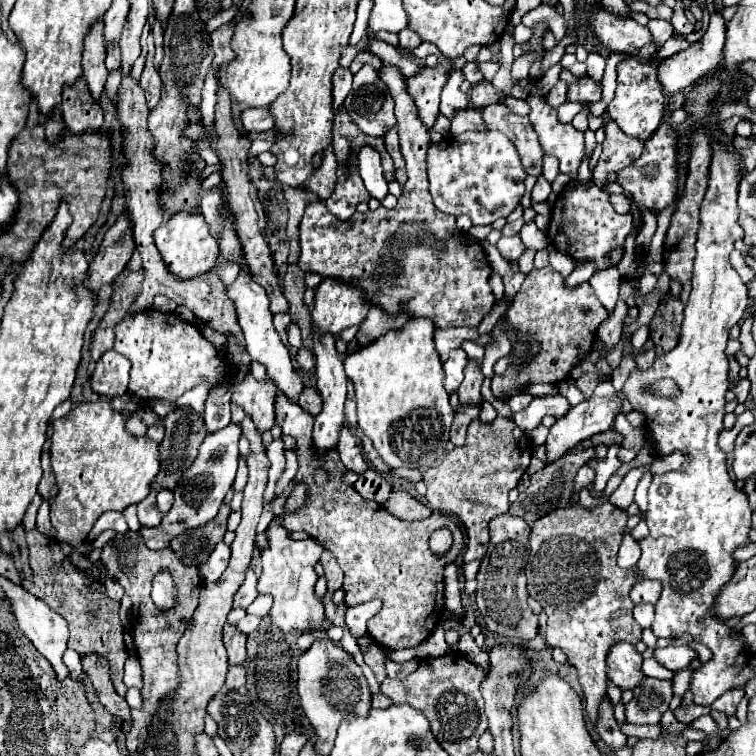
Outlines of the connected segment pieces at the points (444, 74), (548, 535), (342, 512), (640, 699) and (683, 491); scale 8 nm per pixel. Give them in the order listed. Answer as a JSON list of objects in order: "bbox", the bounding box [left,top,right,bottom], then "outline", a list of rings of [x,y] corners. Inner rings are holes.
[{"bbox":[406,58,454,128],"outline":[[[440,58],[434,68],[420,68],[412,78],[406,78],[406,90],[414,98],[418,116],[426,128],[432,128],[438,118],[440,92],[448,80],[448,74],[454,70],[452,58]]]},{"bbox":[526,502,644,722],"outline":[[[578,502],[566,506],[566,508],[556,508],[552,512],[548,512],[546,516],[538,518],[534,524],[532,524],[532,532],[530,532],[530,558],[528,558],[528,564],[526,564],[526,576],[528,576],[528,594],[536,600],[540,600],[540,604],[544,606],[544,612],[548,614],[548,630],[546,630],[546,642],[548,646],[552,648],[560,648],[566,656],[568,656],[568,662],[578,670],[578,678],[580,678],[580,684],[582,684],[582,690],[584,690],[584,696],[586,696],[586,712],[590,716],[592,722],[596,722],[596,714],[598,714],[598,704],[600,700],[606,696],[606,654],[610,650],[612,644],[616,642],[632,642],[636,644],[640,638],[642,638],[642,626],[632,618],[632,608],[634,608],[634,602],[630,600],[630,590],[636,582],[644,580],[636,568],[620,568],[616,564],[616,554],[618,554],[618,548],[620,548],[620,542],[622,542],[622,528],[626,526],[626,520],[628,520],[628,514],[620,508],[616,508],[614,504],[610,502],[604,502],[600,506],[594,506],[592,510],[588,508],[582,508]]]},{"bbox":[272,394,464,650],"outline":[[[278,394],[276,398],[276,424],[282,428],[282,434],[290,434],[296,438],[298,444],[298,462],[300,468],[294,476],[294,480],[286,486],[286,490],[282,494],[278,494],[272,502],[272,514],[274,516],[284,516],[282,518],[282,526],[286,530],[302,530],[308,536],[316,538],[326,550],[330,550],[340,568],[344,570],[344,590],[346,590],[346,606],[356,606],[362,602],[368,602],[372,598],[382,598],[382,612],[378,612],[374,618],[368,620],[368,634],[370,638],[386,648],[398,650],[398,648],[414,648],[418,644],[422,644],[432,630],[436,628],[436,624],[442,620],[442,612],[444,612],[444,566],[454,562],[462,550],[464,550],[464,534],[460,530],[460,524],[456,518],[442,514],[442,512],[432,512],[430,518],[420,520],[420,522],[404,522],[398,520],[396,516],[392,516],[388,510],[380,510],[378,502],[372,500],[364,500],[354,486],[344,484],[342,476],[348,472],[344,464],[340,464],[340,458],[336,454],[336,450],[324,452],[324,454],[316,454],[314,446],[312,446],[312,426],[314,426],[314,416],[308,414],[306,410],[302,410],[296,402],[288,400],[284,394]],[[324,466],[330,470],[330,480],[326,486],[316,486],[314,482],[314,470]],[[298,482],[304,482],[308,486],[308,496],[304,500],[304,504],[296,510],[296,512],[286,512],[286,500],[292,494],[294,486]],[[436,528],[450,528],[454,534],[454,546],[450,550],[450,554],[446,554],[444,558],[436,558],[430,548],[428,548],[428,538]]]},{"bbox":[626,678,672,724],"outline":[[[642,678],[634,688],[634,698],[626,704],[626,722],[660,724],[660,718],[668,710],[672,698],[672,680]]]},{"bbox":[622,144,754,706],"outline":[[[714,144],[714,156],[712,156],[712,164],[710,164],[708,190],[706,190],[704,202],[702,202],[702,206],[700,206],[700,230],[698,230],[698,242],[696,242],[696,260],[694,260],[692,292],[690,292],[690,300],[688,300],[688,304],[686,304],[686,308],[684,308],[684,322],[682,322],[682,332],[680,332],[678,346],[676,346],[674,350],[670,350],[670,352],[660,354],[648,370],[638,370],[638,368],[632,370],[630,376],[628,376],[628,380],[626,380],[626,384],[624,384],[624,388],[622,388],[622,396],[632,404],[632,408],[638,410],[638,412],[642,412],[642,414],[646,416],[646,432],[648,432],[648,436],[654,440],[654,448],[656,448],[658,456],[668,456],[668,454],[672,454],[674,450],[680,450],[680,452],[686,456],[684,466],[682,466],[684,470],[666,472],[666,474],[656,474],[654,480],[652,480],[652,484],[650,484],[650,490],[648,490],[648,510],[644,512],[644,520],[646,520],[646,524],[648,524],[648,528],[650,528],[650,536],[648,536],[646,540],[640,540],[642,556],[640,556],[640,560],[638,560],[638,568],[640,568],[640,572],[642,572],[644,578],[648,578],[648,580],[656,578],[656,580],[662,582],[662,588],[664,588],[664,590],[662,590],[662,596],[660,596],[660,600],[658,600],[658,604],[656,604],[656,618],[654,618],[654,624],[652,624],[654,634],[656,634],[656,636],[662,636],[662,638],[668,638],[668,636],[682,636],[682,634],[690,632],[696,642],[708,644],[708,648],[710,648],[712,654],[714,654],[714,658],[712,658],[710,662],[706,662],[706,664],[702,664],[698,670],[694,670],[692,684],[690,684],[690,690],[692,690],[692,694],[694,694],[694,702],[696,702],[696,704],[702,704],[702,706],[710,706],[716,698],[720,698],[724,692],[728,692],[728,690],[732,690],[732,688],[744,688],[746,682],[748,682],[750,678],[754,678],[754,668],[752,668],[752,664],[750,664],[750,656],[752,656],[752,654],[748,652],[748,648],[746,648],[746,644],[744,644],[744,636],[740,634],[738,638],[732,638],[732,636],[730,636],[730,626],[728,626],[726,622],[718,622],[718,618],[712,618],[712,614],[710,614],[710,608],[712,608],[712,602],[714,602],[716,594],[720,592],[720,588],[724,586],[724,582],[728,582],[728,578],[732,578],[732,574],[734,574],[734,570],[736,570],[736,564],[738,564],[738,562],[732,558],[732,552],[734,552],[736,548],[748,544],[750,518],[752,518],[752,510],[750,510],[750,504],[748,504],[748,496],[746,496],[744,488],[738,488],[736,482],[728,476],[726,454],[724,454],[724,452],[720,450],[720,446],[718,446],[718,436],[720,436],[720,432],[724,430],[722,420],[724,420],[724,414],[726,414],[726,412],[724,412],[724,406],[726,406],[724,394],[728,392],[728,358],[726,358],[726,354],[724,354],[724,348],[726,348],[726,344],[728,344],[728,330],[730,330],[734,324],[738,324],[738,322],[742,320],[744,310],[746,310],[746,306],[748,306],[748,294],[746,294],[748,290],[746,290],[746,284],[740,280],[738,272],[734,272],[734,268],[732,268],[732,264],[730,264],[730,260],[728,260],[730,252],[734,250],[734,240],[738,240],[738,238],[744,236],[744,230],[742,230],[742,226],[738,224],[738,206],[736,206],[736,198],[738,198],[738,176],[740,176],[740,172],[742,172],[742,166],[740,166],[740,160],[736,158],[736,154],[730,154],[730,152],[726,152],[720,144]],[[662,378],[672,378],[672,380],[676,382],[676,386],[678,386],[678,390],[680,390],[680,394],[678,394],[676,398],[656,396],[656,394],[652,392],[652,384],[658,382],[658,380],[662,380]],[[660,484],[668,484],[668,486],[670,486],[670,494],[668,494],[668,496],[660,496],[660,494],[658,494]]]}]

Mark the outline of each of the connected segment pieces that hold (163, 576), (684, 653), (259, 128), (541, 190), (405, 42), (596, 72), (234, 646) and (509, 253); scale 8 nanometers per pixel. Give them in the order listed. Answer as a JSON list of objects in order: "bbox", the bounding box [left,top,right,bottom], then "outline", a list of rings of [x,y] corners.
[{"bbox":[154,570,178,612],"outline":[[[162,570],[154,576],[154,604],[164,612],[178,604],[178,590],[170,570]]]},{"bbox":[654,646,698,670],"outline":[[[668,646],[668,648],[656,648],[654,656],[660,664],[668,666],[670,670],[686,668],[692,660],[698,658],[698,654],[690,646]]]},{"bbox":[242,108,274,132],"outline":[[[248,108],[242,112],[242,124],[246,132],[264,132],[274,126],[274,116],[270,108]]]},{"bbox":[532,176,552,202],"outline":[[[538,176],[536,186],[532,188],[532,202],[546,202],[548,196],[550,196],[550,192],[552,192],[550,182],[544,176]]]},{"bbox":[398,28,422,50],"outline":[[[410,28],[402,30],[398,36],[400,36],[400,46],[402,46],[402,48],[406,48],[406,50],[414,50],[416,46],[420,46],[420,44],[422,44],[420,36],[418,36],[416,32],[412,32]]]},{"bbox":[586,52,606,86],"outline":[[[590,52],[588,54],[588,60],[586,60],[586,66],[588,66],[588,76],[602,86],[602,76],[604,76],[604,66],[606,66],[606,60],[600,56],[600,54],[594,54]]]},{"bbox":[224,626,246,664],"outline":[[[224,626],[224,646],[228,650],[230,664],[244,664],[246,660],[246,634],[238,632],[236,626]]]},{"bbox":[496,236,524,262],"outline":[[[502,236],[502,238],[498,240],[496,248],[498,248],[498,252],[502,254],[502,258],[506,258],[508,262],[518,260],[518,256],[524,252],[524,244],[522,244],[520,236],[510,236],[510,238]]]}]

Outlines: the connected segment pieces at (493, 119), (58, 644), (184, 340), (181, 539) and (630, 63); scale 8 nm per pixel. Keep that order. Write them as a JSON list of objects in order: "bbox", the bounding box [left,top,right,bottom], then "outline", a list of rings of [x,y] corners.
[{"bbox":[482,102,544,176],"outline":[[[502,102],[486,106],[482,110],[482,116],[490,130],[498,130],[514,142],[518,154],[522,154],[520,162],[524,170],[532,176],[538,176],[542,172],[540,166],[542,166],[544,152],[540,150],[540,142],[536,138],[536,132],[532,130],[532,124],[528,122],[528,116],[514,114]]]},{"bbox":[4,584,70,682],"outline":[[[10,584],[10,586],[6,586],[4,590],[6,590],[6,594],[10,596],[12,612],[14,612],[14,616],[16,616],[16,622],[18,622],[20,630],[26,634],[28,640],[32,640],[34,648],[52,664],[52,668],[54,668],[54,672],[56,672],[56,678],[58,678],[60,682],[66,680],[66,678],[70,676],[66,664],[62,662],[62,656],[64,656],[64,652],[66,652],[66,642],[68,642],[68,624],[66,624],[66,620],[64,620],[60,614],[56,614],[54,610],[50,610],[50,608],[48,608],[44,602],[40,602],[36,596],[32,596],[30,592],[26,592],[22,586],[16,588],[14,584]]]},{"bbox":[114,308,232,402],"outline":[[[152,308],[136,312],[118,322],[114,332],[114,350],[132,362],[128,390],[142,400],[164,398],[176,402],[188,388],[194,388],[204,380],[216,388],[222,380],[228,380],[232,372],[224,366],[218,350],[202,336],[202,332],[194,324],[178,318],[174,312],[164,314]]]},{"bbox":[170,504,230,566],"outline":[[[222,504],[214,520],[210,520],[204,526],[194,528],[194,530],[186,530],[186,532],[178,534],[170,542],[170,546],[178,546],[176,554],[180,556],[180,560],[184,564],[202,566],[208,560],[214,546],[224,538],[228,516],[230,516],[230,506]]]},{"bbox":[610,58,666,140],"outline":[[[638,58],[623,60],[616,68],[617,85],[614,100],[610,102],[610,116],[618,126],[624,130],[624,134],[640,140],[648,140],[656,128],[660,126],[660,120],[666,112],[666,96],[664,90],[656,78],[656,68],[650,64],[640,62]]]}]

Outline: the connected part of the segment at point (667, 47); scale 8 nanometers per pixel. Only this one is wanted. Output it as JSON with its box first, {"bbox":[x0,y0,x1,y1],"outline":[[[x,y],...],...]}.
{"bbox":[658,36,691,58],"outline":[[[672,36],[666,43],[658,50],[658,58],[667,58],[682,50],[687,49],[691,44],[685,39],[677,36]]]}

